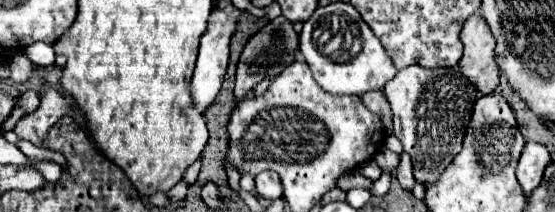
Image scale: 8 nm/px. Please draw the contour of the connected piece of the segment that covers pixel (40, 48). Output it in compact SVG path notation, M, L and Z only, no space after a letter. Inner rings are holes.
M35 42L35 44L27 46L25 56L37 66L53 66L55 64L53 48L49 44L43 44L43 42Z

